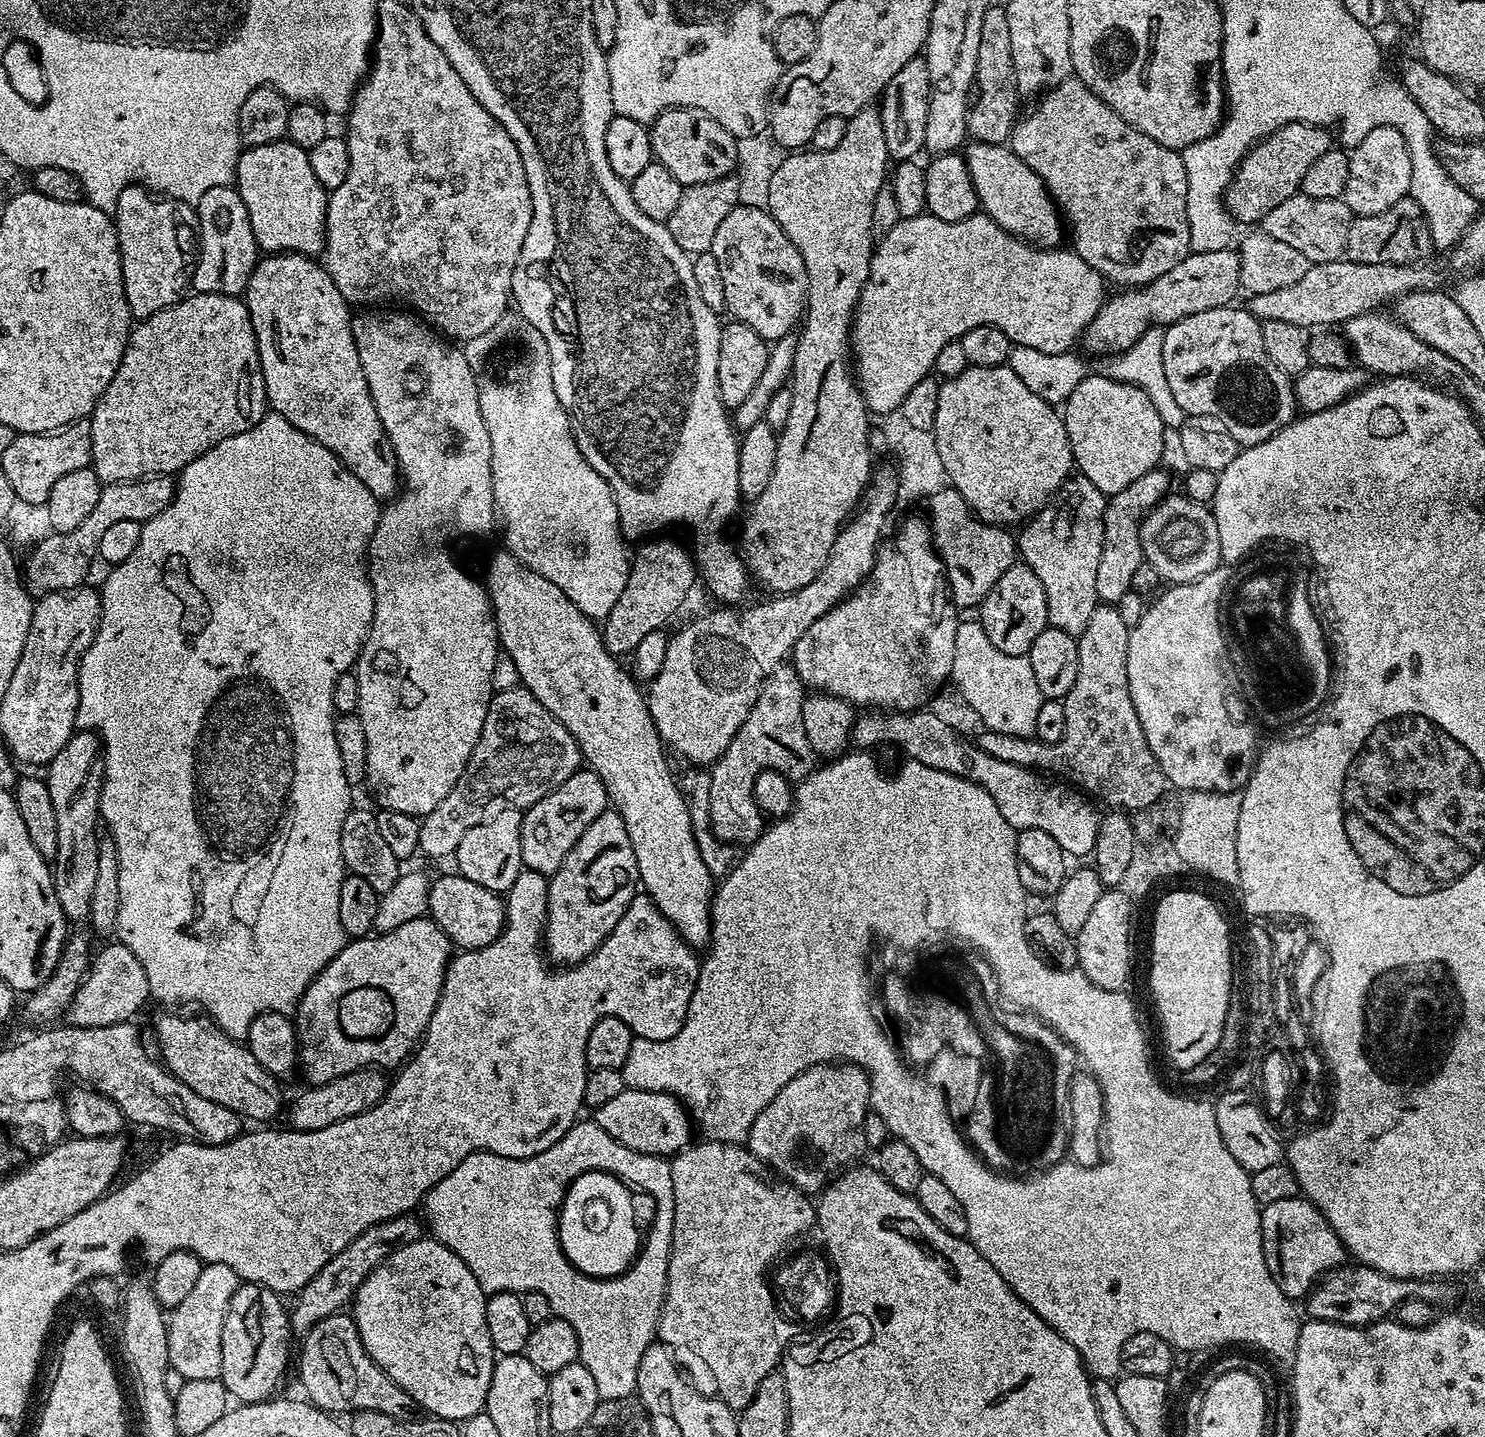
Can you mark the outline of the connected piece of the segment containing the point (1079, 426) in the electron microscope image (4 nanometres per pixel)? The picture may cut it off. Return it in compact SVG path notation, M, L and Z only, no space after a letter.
M1103 374L1085 375L1078 386L1070 394L1070 398L1062 405L1062 415L1066 426L1066 438L1070 438L1072 463L1079 475L1085 476L1105 498L1118 494L1130 486L1130 482L1138 482L1146 473L1153 471L1164 452L1164 435L1166 429L1158 410L1154 410L1154 402L1141 388L1127 384L1121 380L1111 380Z

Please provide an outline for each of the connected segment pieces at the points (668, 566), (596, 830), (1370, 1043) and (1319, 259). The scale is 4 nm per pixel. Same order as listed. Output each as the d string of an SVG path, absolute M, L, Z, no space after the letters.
M664 538L649 539L637 547L640 549L635 549L622 595L602 621L604 648L617 658L623 657L623 652L634 651L651 632L658 631L698 584L698 565L693 553L689 549L687 552L676 540L660 539Z
M605 810L586 826L586 834L578 838L576 845L566 854L562 866L548 880L548 913L544 919L542 947L547 959L556 966L580 964L587 956L593 956L598 946L618 926L622 914L638 895L640 871L634 858L634 846L630 846L630 834L626 834L626 822L614 810Z
M1408 960L1408 964L1392 964L1384 972L1376 972L1364 988L1364 1000L1360 1000L1360 1052L1368 1060L1368 1068L1384 1080L1384 1084L1396 1084L1396 1088L1424 1088L1428 1080L1436 1080L1436 1072L1444 1068L1440 1060L1452 1056L1456 1040L1464 1032L1464 992L1460 992L1460 980L1452 972L1448 960Z
M1297 194L1286 198L1279 206L1274 206L1270 214L1258 221L1259 231L1278 238L1278 242L1287 242L1293 250L1300 251L1309 264L1334 262L1344 256L1346 238L1350 238L1350 222L1354 219L1350 206L1344 199L1310 198Z

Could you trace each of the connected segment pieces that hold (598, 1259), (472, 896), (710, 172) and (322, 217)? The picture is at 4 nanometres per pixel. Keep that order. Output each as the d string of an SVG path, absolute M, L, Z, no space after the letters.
M588 1168L588 1170L580 1172L580 1174L576 1174L576 1176L564 1186L564 1190L562 1190L562 1194L560 1194L560 1200L558 1200L556 1208L554 1208L552 1218L562 1220L562 1242L564 1242L564 1248L566 1248L566 1256L576 1264L578 1270L582 1270L582 1272L588 1274L588 1276L596 1276L598 1280L604 1280L604 1284L606 1284L606 1282L616 1282L616 1280L626 1278L626 1276L640 1264L640 1260L646 1256L646 1250L648 1250L648 1248L640 1248L640 1246L646 1246L646 1244L648 1244L648 1238L650 1238L652 1232L654 1232L652 1220L660 1218L660 1202L658 1202L654 1190L648 1188L646 1176L644 1176L644 1182L640 1182L640 1176L628 1176L628 1174L624 1174L624 1170L618 1172L618 1170L608 1170L608 1168Z
M459 874L435 877L430 886L427 915L448 935L457 949L490 946L504 929L504 905L501 893L486 890L478 882Z
M668 108L650 125L652 154L655 163L666 166L674 178L685 186L710 183L716 179L731 177L736 169L738 141L710 114L697 108Z
M287 138L244 148L236 163L234 187L246 202L246 214L250 214L250 226L261 253L300 252L313 258L323 253L329 193L314 178L305 149Z

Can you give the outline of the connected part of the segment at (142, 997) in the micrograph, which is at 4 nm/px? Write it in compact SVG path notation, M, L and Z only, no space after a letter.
M113 942L93 955L88 976L68 1006L66 1020L73 1028L126 1024L133 1019L136 1008L149 1003L149 1000L148 979L142 962L134 958L125 944Z

